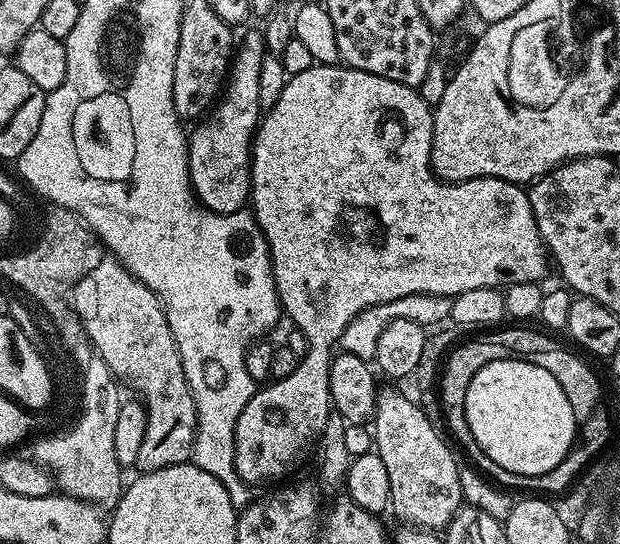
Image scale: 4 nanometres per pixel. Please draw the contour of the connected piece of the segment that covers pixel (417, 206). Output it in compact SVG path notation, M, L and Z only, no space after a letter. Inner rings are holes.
M337 63L332 65L312 64L306 71L301 71L299 74L291 76L286 82L283 91L280 94L280 99L277 100L276 105L264 113L261 118L258 131L254 135L254 144L250 151L250 200L248 202L249 208L254 214L254 218L258 220L260 231L266 240L266 248L270 250L270 262L272 263L272 271L274 272L274 282L278 291L278 299L282 303L285 316L290 316L290 325L293 328L299 329L304 335L306 340L306 352L301 354L298 359L298 366L296 371L292 371L292 375L288 375L279 381L271 380L269 383L263 384L261 388L255 392L254 398L247 403L244 411L240 411L240 415L236 419L236 435L234 436L234 458L236 459L236 471L240 475L240 479L245 481L247 486L255 487L261 481L274 481L277 477L285 475L289 469L294 469L306 457L306 452L310 448L315 448L316 442L321 438L324 427L328 423L328 415L332 412L332 402L330 399L330 363L332 360L332 352L330 348L333 345L337 346L342 340L344 329L348 327L348 323L356 315L360 315L360 311L376 307L380 303L392 303L392 299L404 299L408 295L416 295L423 293L424 295L436 295L437 297L454 298L464 291L476 291L476 287L488 287L489 289L497 289L508 285L515 285L516 283L532 283L533 281L541 282L542 276L546 273L546 265L548 269L548 254L546 252L546 244L542 242L540 231L536 227L536 215L532 211L532 203L530 202L530 194L521 184L505 181L499 177L477 177L471 181L455 181L453 183L442 181L438 178L434 170L430 168L429 160L424 159L424 150L428 145L428 114L431 112L432 107L427 103L421 95L418 94L417 88L412 86L405 86L404 83L393 82L390 79L381 78L380 75L368 74L362 70L347 67L345 64Z

